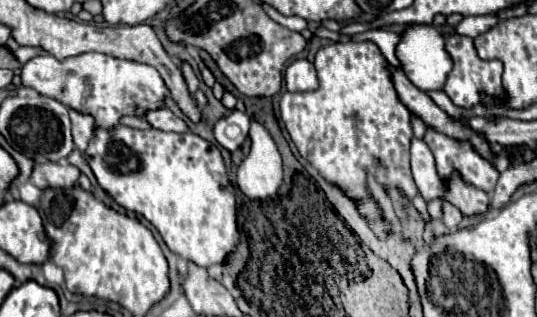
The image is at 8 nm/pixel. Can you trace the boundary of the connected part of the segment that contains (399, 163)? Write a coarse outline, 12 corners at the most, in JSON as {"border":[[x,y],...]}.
{"border":[[372,42],[314,60],[280,118],[322,178],[392,234],[368,174],[406,198],[412,124]]}

